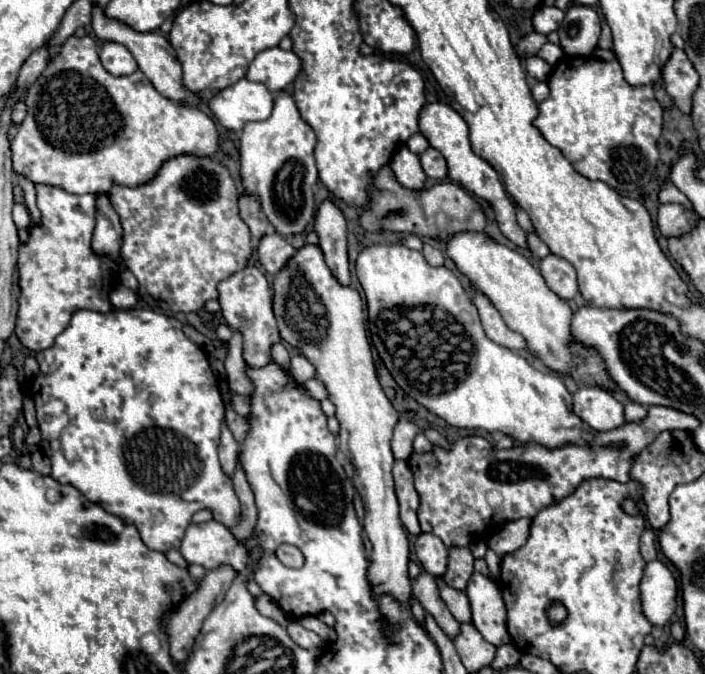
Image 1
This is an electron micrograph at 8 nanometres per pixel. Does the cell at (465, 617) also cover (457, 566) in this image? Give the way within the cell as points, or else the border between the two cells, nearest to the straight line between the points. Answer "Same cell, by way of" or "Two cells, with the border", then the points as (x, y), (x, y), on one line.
Two cells, with the border (442, 578), (444, 580), (444, 583), (452, 587), (452, 589), (457, 589), (458, 591), (465, 592)

